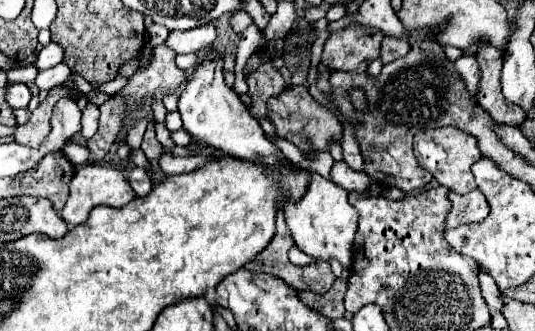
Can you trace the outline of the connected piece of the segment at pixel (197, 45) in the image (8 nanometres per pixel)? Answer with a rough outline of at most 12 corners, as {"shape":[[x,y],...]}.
{"shape":[[215,24],[169,32],[167,46],[195,54],[217,40]]}

